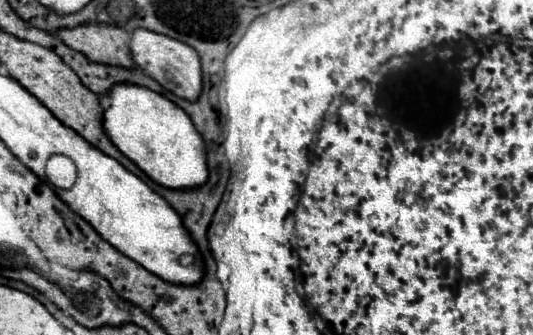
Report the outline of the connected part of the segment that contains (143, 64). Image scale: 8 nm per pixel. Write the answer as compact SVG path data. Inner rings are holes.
M135 28L129 32L129 50L133 56L133 62L149 74L153 80L157 80L165 90L185 98L185 100L197 100L201 94L201 62L197 52L183 44L181 40L169 38L165 34L157 34L145 28Z

